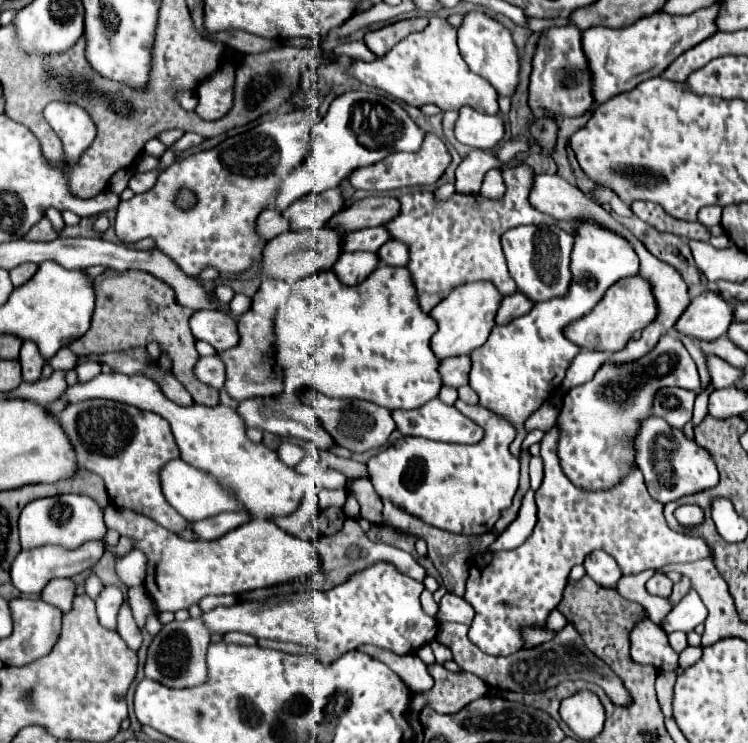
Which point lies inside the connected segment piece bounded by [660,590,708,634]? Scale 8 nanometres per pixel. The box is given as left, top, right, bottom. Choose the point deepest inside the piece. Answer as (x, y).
(690, 612)

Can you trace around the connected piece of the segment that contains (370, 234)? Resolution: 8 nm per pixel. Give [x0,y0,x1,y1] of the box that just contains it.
[342,226,390,252]

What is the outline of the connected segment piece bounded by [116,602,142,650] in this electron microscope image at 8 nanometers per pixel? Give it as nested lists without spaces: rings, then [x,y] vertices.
[[[124,602],[120,612],[118,612],[118,626],[116,626],[116,630],[122,636],[122,640],[128,644],[128,648],[132,648],[132,650],[140,648],[142,634],[140,634],[140,628],[136,626],[136,622],[132,618],[132,610],[130,610],[128,602]]]

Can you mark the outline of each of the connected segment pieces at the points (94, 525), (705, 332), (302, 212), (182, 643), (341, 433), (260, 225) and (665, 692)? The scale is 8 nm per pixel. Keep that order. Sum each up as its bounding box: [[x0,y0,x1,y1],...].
[[18,494,106,550],[674,292,732,340],[284,188,342,230],[144,618,210,688],[308,392,396,452],[256,210,288,240],[656,672,676,718]]

